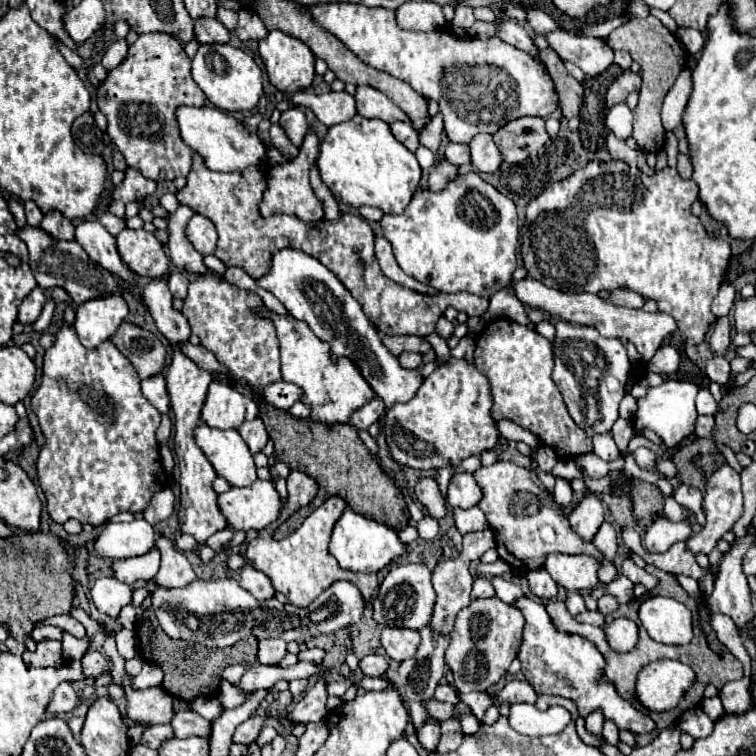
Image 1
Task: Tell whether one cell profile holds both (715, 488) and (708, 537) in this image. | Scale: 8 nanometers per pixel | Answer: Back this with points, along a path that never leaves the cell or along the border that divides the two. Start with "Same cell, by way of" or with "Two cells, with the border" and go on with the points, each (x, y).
Same cell, by way of (714, 513)

